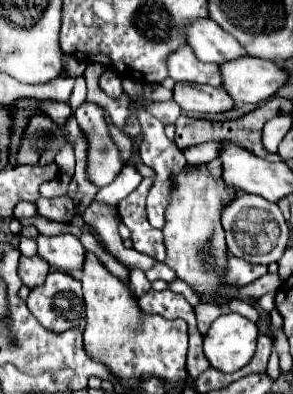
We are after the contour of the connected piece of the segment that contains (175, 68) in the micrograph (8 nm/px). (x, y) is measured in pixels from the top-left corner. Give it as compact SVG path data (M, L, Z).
M188 44L168 54L168 76L178 82L190 82L190 84L210 84L210 86L222 84L216 64L196 60Z

